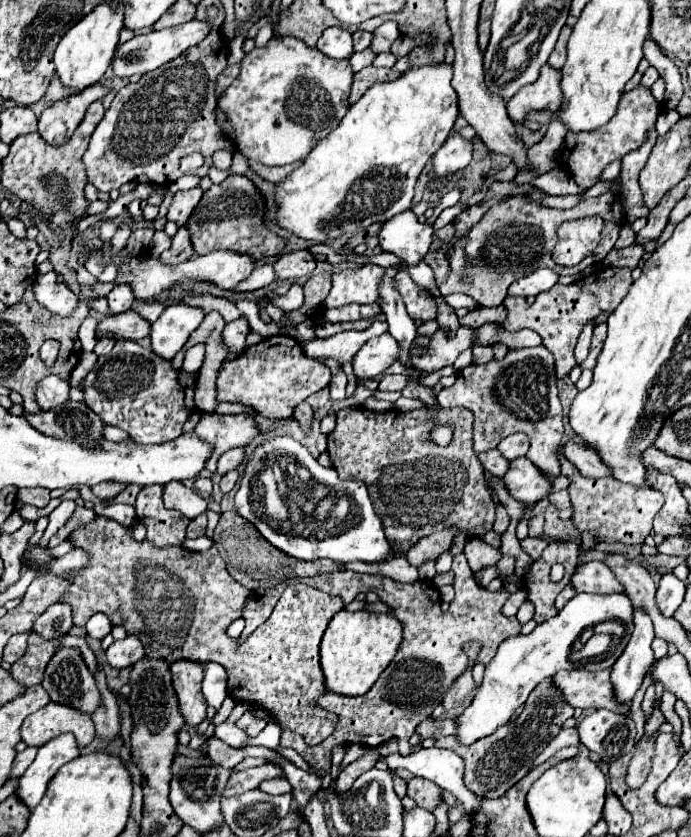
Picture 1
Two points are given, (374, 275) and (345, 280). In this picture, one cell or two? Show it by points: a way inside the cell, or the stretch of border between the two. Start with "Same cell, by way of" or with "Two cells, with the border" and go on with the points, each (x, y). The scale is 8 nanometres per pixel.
Same cell, by way of (359, 274)

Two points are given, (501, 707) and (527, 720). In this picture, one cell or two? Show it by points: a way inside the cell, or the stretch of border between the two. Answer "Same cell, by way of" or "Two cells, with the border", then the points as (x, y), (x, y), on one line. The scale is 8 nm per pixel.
Two cells, with the border (453, 733), (457, 735), (460, 743), (470, 744), (474, 741), (479, 741), (482, 737), (492, 735), (496, 729), (505, 725), (508, 721)

